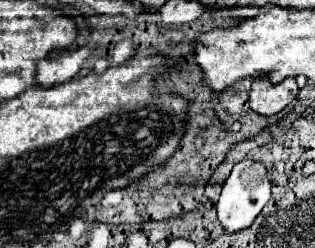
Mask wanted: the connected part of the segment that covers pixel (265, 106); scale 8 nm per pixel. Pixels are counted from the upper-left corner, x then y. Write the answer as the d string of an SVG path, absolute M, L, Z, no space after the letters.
M262 77L262 79L252 81L250 107L258 115L276 115L296 97L298 97L296 79L284 79L282 83L272 85L266 77Z

